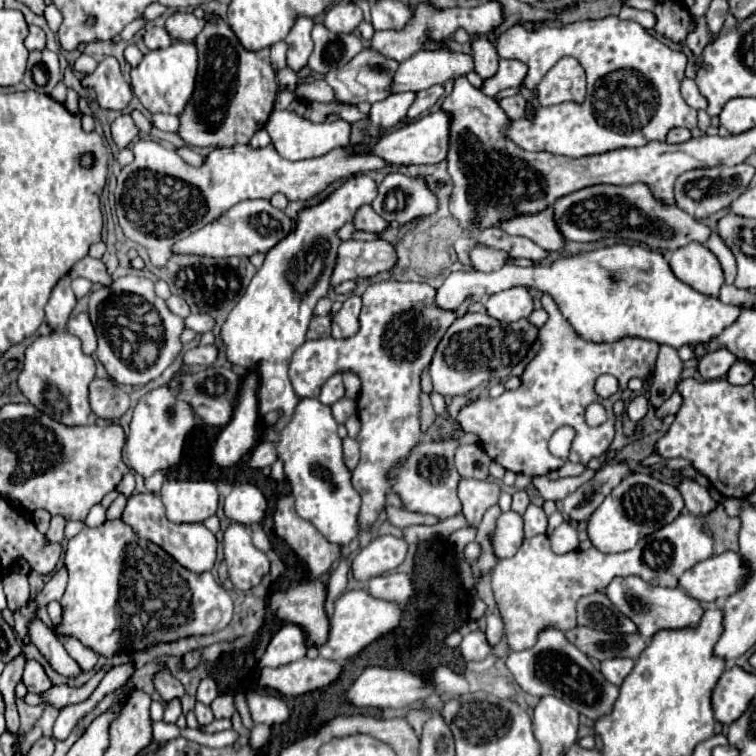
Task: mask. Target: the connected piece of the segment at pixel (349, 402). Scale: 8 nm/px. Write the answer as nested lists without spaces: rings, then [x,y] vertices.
[[[342,398],[332,406],[332,416],[336,418],[338,424],[344,424],[348,416],[352,416],[356,412],[356,402],[352,398]]]

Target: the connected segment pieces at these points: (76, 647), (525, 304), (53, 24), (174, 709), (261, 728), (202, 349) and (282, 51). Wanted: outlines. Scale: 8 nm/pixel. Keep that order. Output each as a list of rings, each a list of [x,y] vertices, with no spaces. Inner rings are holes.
[[[56,634],[56,636],[62,642],[62,646],[66,648],[66,652],[80,664],[82,670],[92,670],[96,666],[98,656],[90,648],[86,648],[80,640],[76,640],[74,636],[66,636],[66,634]]]
[[[518,286],[518,288],[508,288],[504,292],[492,294],[484,302],[484,308],[486,314],[492,316],[494,320],[516,322],[520,318],[526,318],[534,310],[534,304],[528,290],[524,286]]]
[[[48,4],[48,6],[46,6],[46,22],[48,22],[48,26],[50,26],[52,32],[58,32],[62,20],[64,20],[62,12],[60,12],[54,4]]]
[[[178,698],[166,702],[166,708],[164,708],[164,722],[172,722],[172,724],[174,724],[180,714],[182,714],[182,708],[180,708],[180,700],[178,700]]]
[[[256,724],[256,728],[250,734],[250,744],[254,748],[260,748],[262,744],[268,742],[268,738],[270,738],[270,728],[266,724]]]
[[[196,346],[182,354],[182,364],[186,366],[212,366],[216,360],[214,346]]]
[[[278,42],[278,44],[274,44],[270,50],[272,50],[270,58],[272,58],[274,68],[276,68],[276,70],[284,68],[284,66],[286,66],[286,44],[284,44],[284,42]]]

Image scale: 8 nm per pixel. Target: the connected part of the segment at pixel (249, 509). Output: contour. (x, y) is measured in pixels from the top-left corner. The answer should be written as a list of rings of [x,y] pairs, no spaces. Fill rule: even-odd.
[[[248,482],[236,484],[232,492],[226,496],[226,504],[224,504],[226,516],[244,526],[262,522],[264,510],[266,510],[266,500],[262,492]]]

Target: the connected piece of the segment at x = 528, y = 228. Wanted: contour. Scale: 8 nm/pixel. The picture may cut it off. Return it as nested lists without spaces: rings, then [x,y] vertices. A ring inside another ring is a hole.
[[[550,206],[536,214],[524,214],[524,216],[514,216],[514,218],[502,220],[496,226],[502,228],[506,234],[530,238],[544,250],[558,252],[564,244],[564,238],[560,236],[560,232],[556,232],[556,224],[552,224],[552,208]]]

